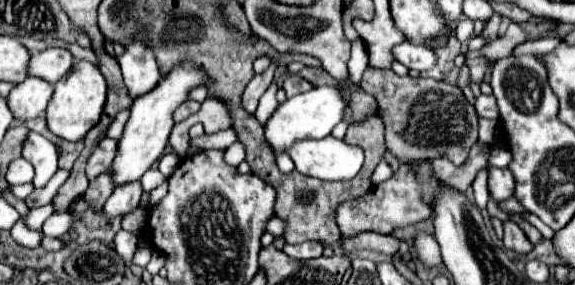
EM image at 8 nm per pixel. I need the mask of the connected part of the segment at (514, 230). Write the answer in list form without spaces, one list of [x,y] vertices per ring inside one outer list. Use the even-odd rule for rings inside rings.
[[[505,221],[503,245],[511,251],[517,251],[517,253],[531,253],[533,251],[533,243],[527,239],[523,229],[513,221]]]

